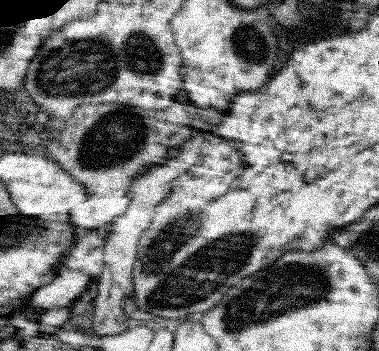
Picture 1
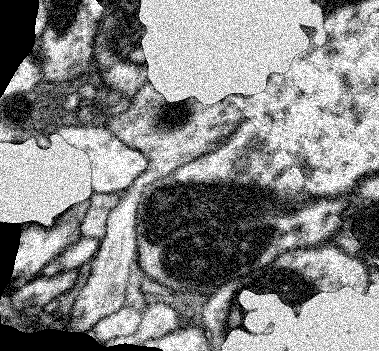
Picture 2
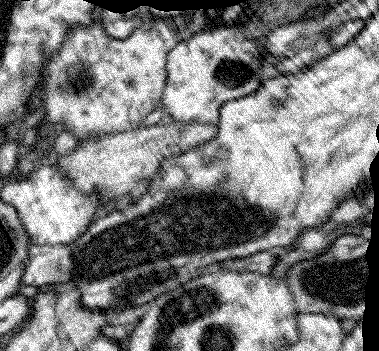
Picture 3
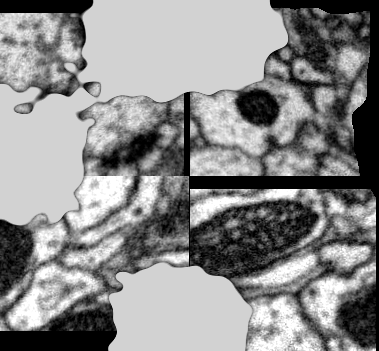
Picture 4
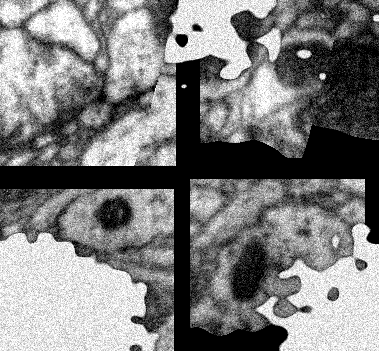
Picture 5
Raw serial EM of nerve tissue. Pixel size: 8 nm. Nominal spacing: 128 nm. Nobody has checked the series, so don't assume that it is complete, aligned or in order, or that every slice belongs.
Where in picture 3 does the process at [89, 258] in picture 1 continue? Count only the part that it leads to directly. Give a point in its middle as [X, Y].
[50, 266]

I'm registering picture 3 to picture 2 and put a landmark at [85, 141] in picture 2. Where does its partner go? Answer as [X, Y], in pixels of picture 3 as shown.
[21, 190]

